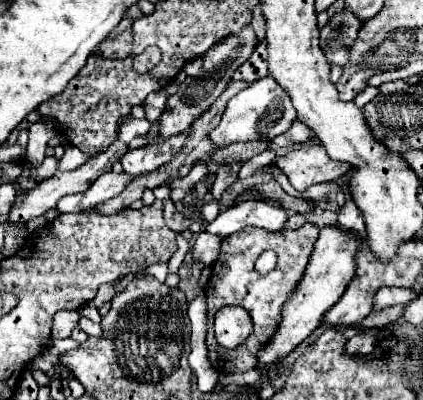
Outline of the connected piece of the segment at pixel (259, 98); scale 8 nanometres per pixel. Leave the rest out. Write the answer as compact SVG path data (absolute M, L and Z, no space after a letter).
M265 75L263 79L253 81L249 87L239 91L229 103L221 117L221 123L209 133L213 143L217 147L225 147L235 141L251 141L251 139L273 139L275 135L285 133L291 127L291 121L295 119L295 109L291 103L291 97L271 79L271 75Z

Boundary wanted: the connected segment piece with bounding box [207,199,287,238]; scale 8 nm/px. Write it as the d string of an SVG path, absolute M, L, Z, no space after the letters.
M249 199L237 205L231 205L219 213L219 217L207 225L209 233L217 233L221 237L229 237L235 231L253 225L267 231L281 231L287 221L287 211L279 207L271 207L265 201Z

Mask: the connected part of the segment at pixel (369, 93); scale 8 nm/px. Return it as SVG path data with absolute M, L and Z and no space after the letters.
M365 87L365 89L363 89L363 91L359 91L359 93L361 93L361 95L359 95L359 97L355 97L353 101L355 101L355 105L357 105L359 109L363 109L363 107L365 107L365 105L367 105L375 95L377 95L377 87Z

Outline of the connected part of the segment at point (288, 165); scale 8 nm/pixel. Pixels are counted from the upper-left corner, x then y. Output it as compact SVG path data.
M321 143L303 145L275 159L275 165L289 177L297 191L305 191L315 183L337 181L353 167L343 161L333 161Z

